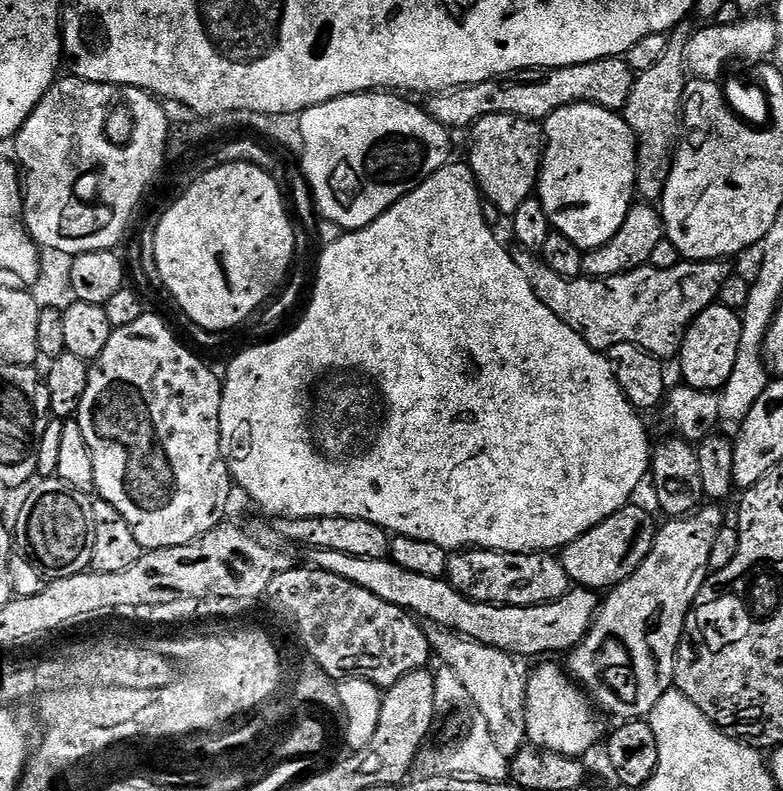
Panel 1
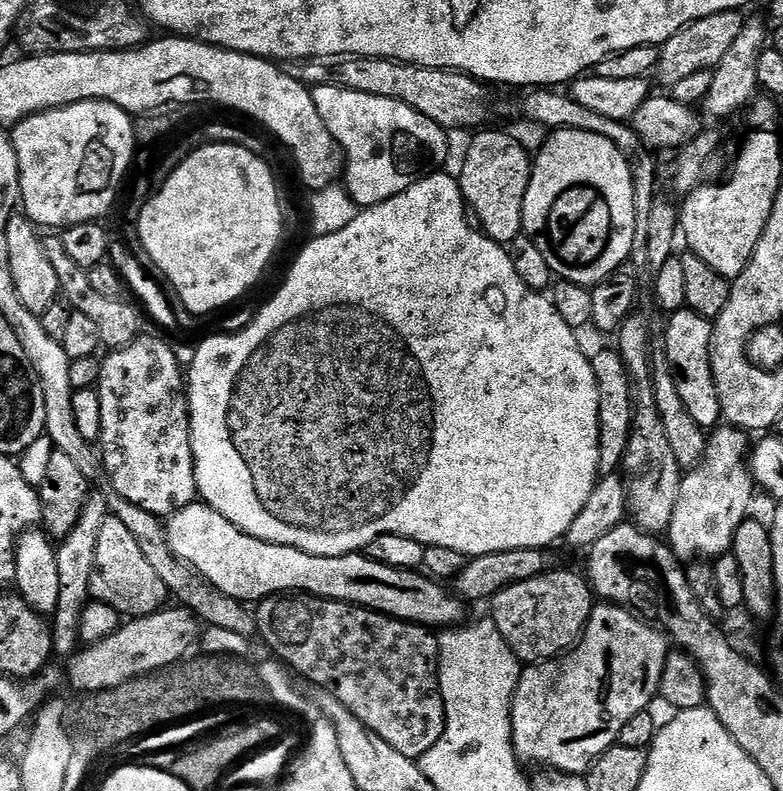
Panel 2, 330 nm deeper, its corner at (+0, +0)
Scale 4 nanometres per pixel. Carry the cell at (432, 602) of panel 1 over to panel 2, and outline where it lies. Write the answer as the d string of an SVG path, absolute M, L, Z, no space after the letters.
M203 502L187 504L181 512L175 512L167 521L166 531L172 553L183 564L195 570L203 580L209 580L214 587L222 590L222 594L230 594L230 598L235 600L259 602L277 594L322 596L326 600L343 600L345 604L359 604L362 608L370 608L374 612L383 612L385 616L393 616L395 620L409 620L412 624L431 626L436 630L445 626L459 625L465 619L463 618L465 605L460 597L449 589L448 593L443 583L419 571L382 566L364 554L311 556L298 551L297 548L288 548L284 544L267 544L265 540L246 534Z

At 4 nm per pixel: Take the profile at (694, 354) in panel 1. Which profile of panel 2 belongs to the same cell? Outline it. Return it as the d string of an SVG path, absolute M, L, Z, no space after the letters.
M681 310L667 317L668 329L664 332L662 349L668 357L674 386L679 398L694 422L705 430L712 430L721 423L722 409L720 395L716 389L716 379L711 372L711 336L713 321L702 318L696 312Z

